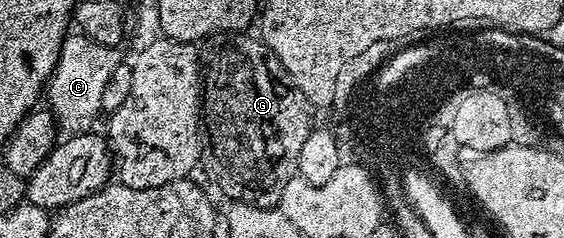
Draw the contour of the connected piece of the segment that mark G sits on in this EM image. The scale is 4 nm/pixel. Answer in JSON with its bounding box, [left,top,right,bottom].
[200,32,315,209]

